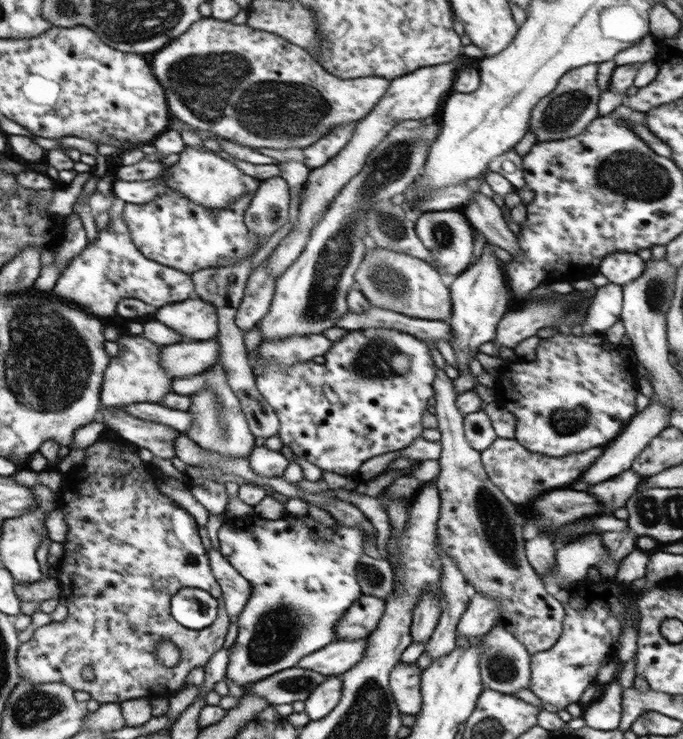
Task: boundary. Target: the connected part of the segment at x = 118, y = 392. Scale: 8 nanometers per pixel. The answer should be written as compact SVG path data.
M128 333L122 335L116 344L120 350L118 356L111 357L100 398L100 403L104 407L120 408L128 404L140 404L140 402L158 403L170 393L174 377L170 377L160 367L163 346L157 346L143 335L133 336Z

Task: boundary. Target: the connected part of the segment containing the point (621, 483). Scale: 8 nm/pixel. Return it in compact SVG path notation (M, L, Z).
M628 470L611 480L592 486L586 492L593 494L601 502L603 509L599 514L613 516L614 511L624 507L626 501L636 493L642 480L634 471Z

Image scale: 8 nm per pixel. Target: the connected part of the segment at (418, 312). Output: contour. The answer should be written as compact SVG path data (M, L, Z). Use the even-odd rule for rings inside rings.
M382 247L367 249L353 279L371 306L424 320L448 321L451 316L450 291L442 281L442 273L415 256Z

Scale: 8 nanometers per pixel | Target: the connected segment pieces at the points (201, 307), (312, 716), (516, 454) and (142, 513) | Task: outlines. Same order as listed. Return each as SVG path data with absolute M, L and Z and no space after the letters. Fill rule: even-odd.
M198 296L161 306L154 315L155 320L175 330L184 340L214 339L219 332L215 306Z
M330 675L321 682L304 700L305 709L309 720L320 720L339 703L342 692L343 681L341 675Z
M500 438L481 452L481 461L489 480L508 500L526 506L532 500L555 489L563 489L579 481L587 468L603 453L604 446L555 457L530 452L516 439Z
M103 437L99 438L92 445L85 448L84 460L78 465L77 470L73 471L63 486L61 492L61 506L58 510L63 511L64 520L68 525L66 531L66 538L63 544L63 557L58 566L59 580L61 588L61 596L59 602L65 605L68 611L68 618L61 622L51 622L37 628L32 634L32 638L25 643L21 643L19 650L19 665L20 672L23 674L24 680L29 680L32 684L40 684L41 682L61 682L67 684L72 690L87 692L91 698L99 703L110 702L124 702L130 699L137 699L140 697L152 697L152 696L166 696L167 698L174 693L180 691L186 682L186 677L189 672L196 667L204 668L205 664L210 660L210 657L218 650L223 648L223 642L229 629L229 617L226 607L224 606L224 597L221 591L221 586L212 574L212 569L209 563L209 554L202 545L202 538L198 534L199 527L195 518L187 511L184 510L172 497L162 494L156 488L156 474L158 470L154 470L152 466L148 466L148 462L140 460L140 456L136 452L132 452L130 448L122 446L122 444L116 444L112 440L104 440ZM181 588L200 588L209 592L219 604L217 610L217 618L213 624L202 630L192 630L181 626L170 615L171 611L171 598ZM162 640L170 640L173 642L180 651L180 662L172 668L167 668L163 664L157 661L155 655L155 648L157 644ZM91 666L94 672L94 680L86 681L81 676L83 667Z

